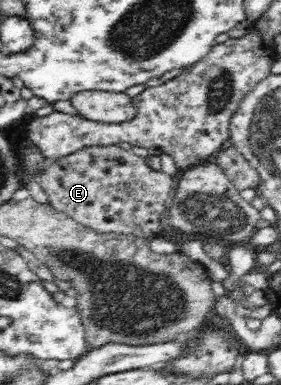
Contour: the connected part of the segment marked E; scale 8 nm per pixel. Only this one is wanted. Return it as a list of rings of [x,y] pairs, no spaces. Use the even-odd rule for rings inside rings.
[[[112,144],[110,146],[88,146],[80,150],[79,152],[74,152],[72,155],[64,156],[60,159],[56,159],[54,164],[50,164],[45,172],[40,174],[39,183],[47,194],[49,204],[52,205],[56,210],[67,214],[70,218],[74,219],[78,224],[82,224],[87,228],[93,229],[100,233],[117,233],[118,235],[131,235],[136,236],[140,239],[150,240],[157,235],[160,229],[160,218],[166,215],[167,205],[166,202],[170,200],[170,192],[174,188],[174,175],[166,173],[162,170],[153,170],[146,166],[144,158],[140,156],[135,156],[131,151],[122,150],[119,145]]]

